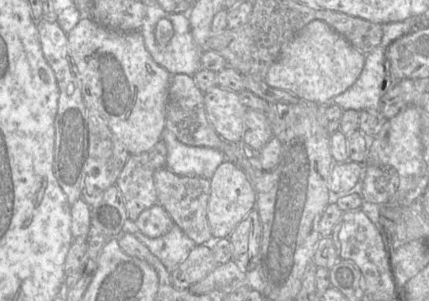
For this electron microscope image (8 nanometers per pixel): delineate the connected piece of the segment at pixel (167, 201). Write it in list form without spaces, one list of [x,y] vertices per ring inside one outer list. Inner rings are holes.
[[[166,167],[157,169],[153,178],[158,204],[168,212],[174,224],[178,225],[196,245],[211,244],[214,240],[207,218],[210,180],[200,176],[180,176]]]

